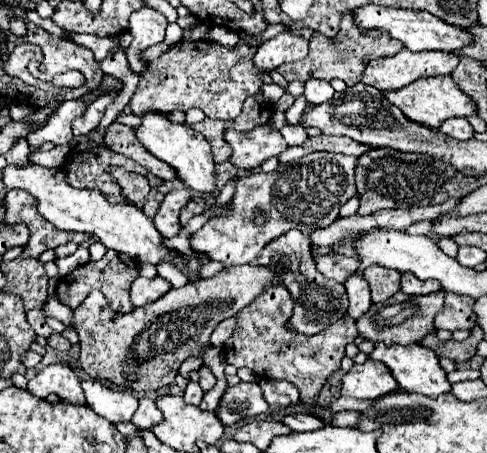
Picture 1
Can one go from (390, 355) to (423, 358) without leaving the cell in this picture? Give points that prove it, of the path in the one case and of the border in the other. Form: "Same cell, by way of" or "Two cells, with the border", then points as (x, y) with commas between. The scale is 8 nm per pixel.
Same cell, by way of (394, 364)

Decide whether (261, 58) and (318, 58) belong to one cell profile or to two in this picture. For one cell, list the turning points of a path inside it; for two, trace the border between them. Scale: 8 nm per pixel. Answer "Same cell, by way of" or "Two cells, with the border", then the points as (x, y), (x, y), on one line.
Two cells, with the border (277, 71), (277, 69), (282, 64), (297, 62), (298, 60), (303, 60), (306, 56), (308, 56), (309, 41)

